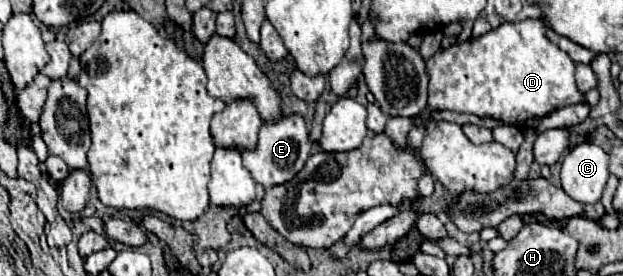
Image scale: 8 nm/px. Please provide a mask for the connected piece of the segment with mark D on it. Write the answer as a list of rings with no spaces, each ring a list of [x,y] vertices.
[[[544,18],[502,24],[484,36],[450,44],[426,62],[426,70],[430,76],[428,110],[432,112],[454,110],[516,124],[584,102],[574,82],[574,62],[548,40]]]

